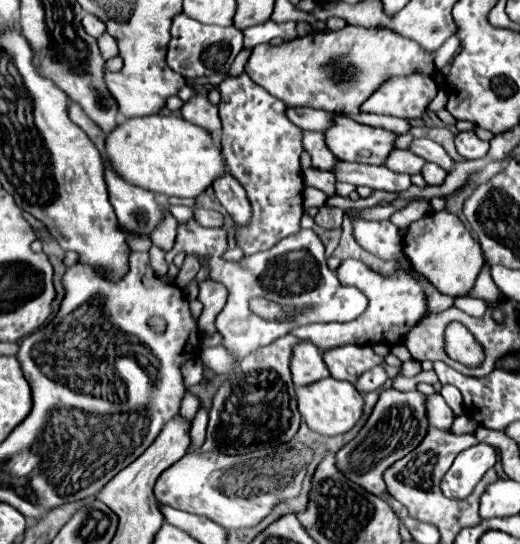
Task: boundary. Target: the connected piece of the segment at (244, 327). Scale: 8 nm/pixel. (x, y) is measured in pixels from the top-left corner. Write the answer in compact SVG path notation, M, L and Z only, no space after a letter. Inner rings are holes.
M196 208L194 220L178 226L176 244L171 251L166 253L165 259L168 264L171 264L176 254L182 250L186 254L198 254L200 262L204 262L204 258L210 256L208 260L210 276L222 282L230 292L224 310L216 318L216 328L224 336L224 346L238 360L242 360L256 348L266 346L272 340L288 334L294 326L302 326L310 322L350 322L366 310L368 306L366 296L358 288L342 286L340 280L336 278L336 272L328 268L326 256L324 256L324 244L314 234L314 230L300 230L294 236L280 240L274 248L242 258L240 262L226 262L222 260L222 254L226 252L226 232L220 226L222 226L220 212ZM256 296L272 300L280 306L292 306L296 310L294 318L288 318L288 320L260 318L248 308L250 298L256 298Z

